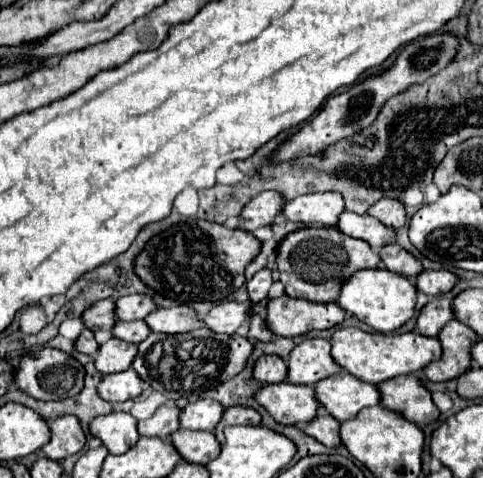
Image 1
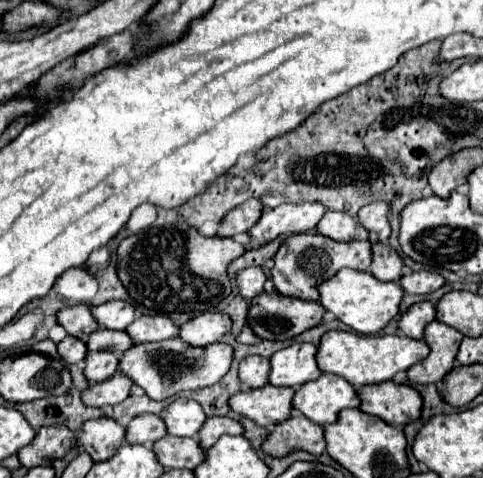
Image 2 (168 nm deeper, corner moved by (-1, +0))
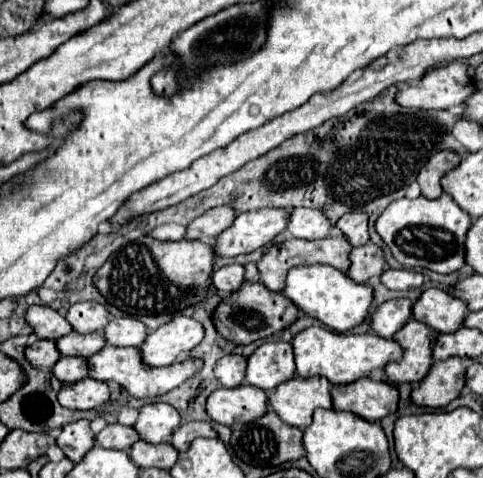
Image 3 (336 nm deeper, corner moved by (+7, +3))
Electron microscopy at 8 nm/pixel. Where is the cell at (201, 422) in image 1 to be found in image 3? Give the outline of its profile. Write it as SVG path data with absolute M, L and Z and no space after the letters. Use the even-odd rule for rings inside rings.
M164 402L146 404L140 408L140 416L134 426L140 438L150 444L170 442L172 432L180 426L180 414L174 406L164 404Z

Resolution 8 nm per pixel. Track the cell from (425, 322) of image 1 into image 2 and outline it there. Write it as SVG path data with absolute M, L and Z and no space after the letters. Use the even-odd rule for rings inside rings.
M420 301L408 307L408 311L400 317L398 321L398 329L400 333L404 333L406 337L412 339L422 339L422 331L424 327L434 321L436 315L436 307L430 301Z

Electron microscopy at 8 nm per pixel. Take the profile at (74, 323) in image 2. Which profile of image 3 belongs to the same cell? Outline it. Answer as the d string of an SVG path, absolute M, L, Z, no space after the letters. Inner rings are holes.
M46 304L30 306L26 312L26 320L40 338L58 340L72 332L72 324L68 324L68 320L58 310L50 308Z

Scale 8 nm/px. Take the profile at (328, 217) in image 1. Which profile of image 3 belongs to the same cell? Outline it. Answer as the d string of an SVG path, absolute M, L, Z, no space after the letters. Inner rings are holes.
M260 208L238 214L234 224L218 236L214 250L218 256L250 254L286 230L286 224L288 210L282 208Z

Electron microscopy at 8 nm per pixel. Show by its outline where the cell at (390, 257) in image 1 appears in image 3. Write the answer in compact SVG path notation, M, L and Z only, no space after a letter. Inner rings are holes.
M364 244L364 246L352 248L350 260L352 260L352 266L348 270L348 276L352 276L352 280L360 284L368 282L372 276L380 276L386 266L384 252L376 244Z

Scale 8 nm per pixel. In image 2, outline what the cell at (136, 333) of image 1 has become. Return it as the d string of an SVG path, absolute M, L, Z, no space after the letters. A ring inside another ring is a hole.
M98 329L94 331L88 341L86 341L88 351L126 351L128 347L132 347L132 339L128 339L128 335L124 335L124 331L104 331Z

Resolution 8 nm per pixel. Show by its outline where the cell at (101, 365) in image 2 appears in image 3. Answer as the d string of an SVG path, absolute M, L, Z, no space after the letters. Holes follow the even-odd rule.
M64 356L52 368L54 376L64 384L74 384L88 376L88 360L82 356Z

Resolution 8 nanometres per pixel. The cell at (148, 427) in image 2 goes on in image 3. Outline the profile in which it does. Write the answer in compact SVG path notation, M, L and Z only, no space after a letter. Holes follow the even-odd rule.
M108 424L98 436L96 442L102 448L114 448L114 450L128 450L134 442L140 440L140 434L136 432L134 426L124 426L124 424Z

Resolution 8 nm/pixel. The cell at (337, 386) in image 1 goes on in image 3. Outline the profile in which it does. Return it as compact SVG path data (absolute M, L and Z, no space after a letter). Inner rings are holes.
M298 376L276 386L268 396L268 404L286 424L304 430L312 424L312 412L316 408L332 408L330 392L332 384L330 380L324 380L324 376Z

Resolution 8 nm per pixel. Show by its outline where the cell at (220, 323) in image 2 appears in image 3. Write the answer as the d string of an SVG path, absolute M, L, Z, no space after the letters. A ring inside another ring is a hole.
M174 316L168 324L160 326L140 346L142 360L148 366L168 366L186 358L204 338L204 326L188 316Z

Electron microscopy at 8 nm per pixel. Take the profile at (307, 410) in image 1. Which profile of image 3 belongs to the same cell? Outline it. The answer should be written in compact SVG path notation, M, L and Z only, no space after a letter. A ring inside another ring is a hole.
M242 384L238 388L218 388L208 396L206 410L212 420L234 426L258 420L268 410L268 394L252 384Z

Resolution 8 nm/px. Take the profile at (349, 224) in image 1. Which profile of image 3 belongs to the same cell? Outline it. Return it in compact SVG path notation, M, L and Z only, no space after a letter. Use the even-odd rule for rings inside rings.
M294 208L290 212L288 232L295 238L304 240L316 240L326 238L332 234L334 226L330 224L328 216L324 212L318 212L316 208Z

